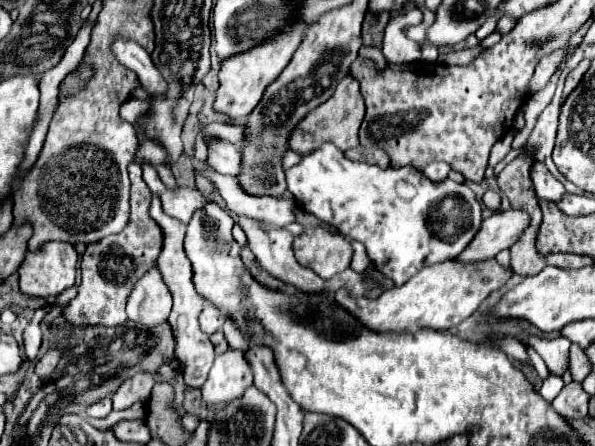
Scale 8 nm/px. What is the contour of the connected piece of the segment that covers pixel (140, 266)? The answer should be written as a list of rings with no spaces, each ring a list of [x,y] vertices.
[[[129,165],[131,179],[131,219],[127,227],[117,235],[107,235],[97,243],[87,245],[87,251],[81,261],[83,281],[79,285],[79,293],[71,303],[63,309],[63,315],[71,325],[121,325],[127,321],[125,303],[127,297],[137,283],[137,279],[155,265],[161,251],[161,229],[149,217],[149,201],[151,191],[141,177],[141,165]]]

